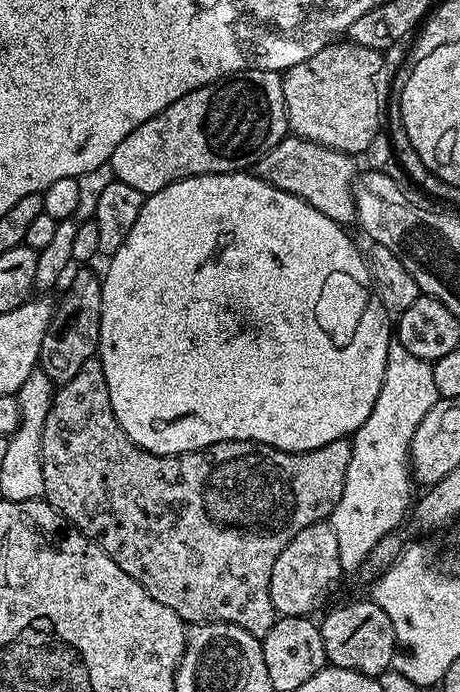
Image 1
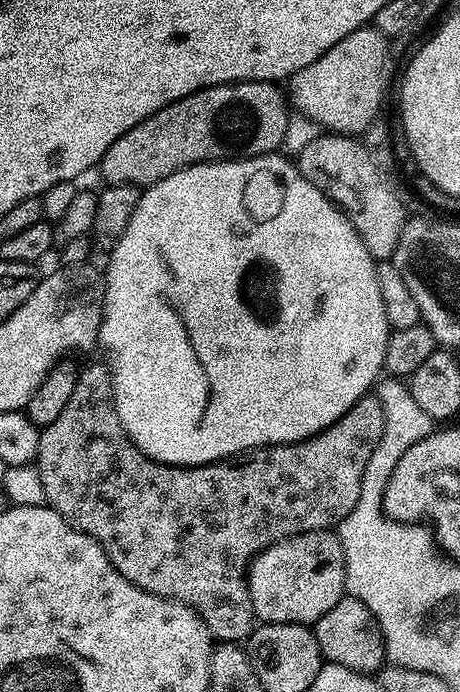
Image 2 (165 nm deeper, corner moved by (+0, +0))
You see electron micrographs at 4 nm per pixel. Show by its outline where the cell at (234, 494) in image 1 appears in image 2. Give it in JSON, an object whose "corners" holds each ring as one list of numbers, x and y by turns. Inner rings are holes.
{"corners":[[107,363,88,364,79,369,74,394,70,394,70,402,62,409,62,414,54,418,42,429,38,442,38,454,34,467,39,470,42,486,46,490,47,507,53,508,71,528,94,538,98,546,110,558,114,570,122,574,134,586,146,590,150,594,160,596,164,600,177,600,187,608,193,608,202,618,217,641,244,642,256,629,258,623,256,611,250,602,248,589,248,566,262,550,266,550,287,536,296,536,300,532,318,532,335,529,344,521,346,514,354,510,354,502,358,502,358,494,362,494,362,474,366,474,366,462,370,462,370,454,374,454,374,446,378,446,378,438,382,438,382,402,374,394,364,396,338,422,334,422,326,430,314,434,309,440,300,440,296,444,269,444,267,448,254,448,251,452,239,452,236,456,227,456,224,460,216,460,213,464,163,464,160,460,152,460,124,432,122,422,116,413,116,399,112,396,112,374]]}

